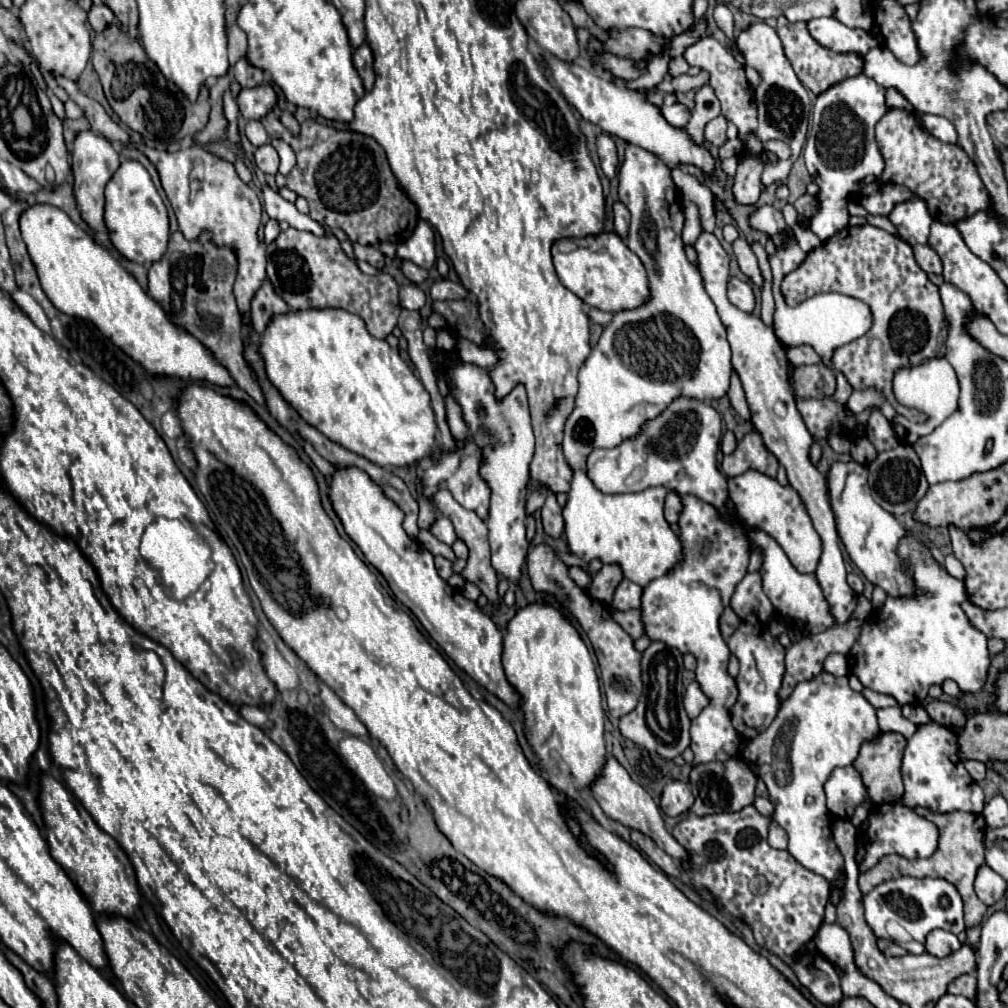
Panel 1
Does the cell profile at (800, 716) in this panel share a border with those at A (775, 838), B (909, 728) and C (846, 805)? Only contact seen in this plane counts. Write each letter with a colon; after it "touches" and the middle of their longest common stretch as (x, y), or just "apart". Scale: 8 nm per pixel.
A: touches (784, 831)
B: touches (878, 721)
C: touches (824, 788)

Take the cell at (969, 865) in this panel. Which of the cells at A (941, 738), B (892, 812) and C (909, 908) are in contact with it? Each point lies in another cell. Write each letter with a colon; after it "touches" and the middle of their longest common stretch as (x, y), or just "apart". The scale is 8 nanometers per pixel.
A: touches (946, 813)
B: touches (907, 857)
C: touches (929, 877)

